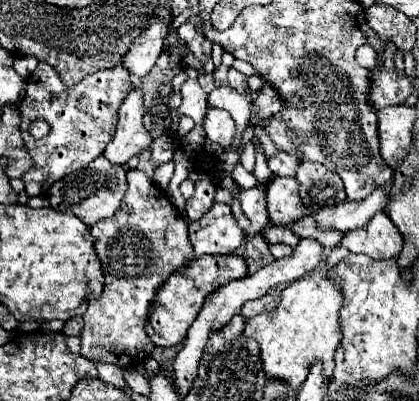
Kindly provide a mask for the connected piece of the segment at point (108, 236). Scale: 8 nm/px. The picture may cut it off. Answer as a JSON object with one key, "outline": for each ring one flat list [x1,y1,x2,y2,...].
{"outline":[[128,170,126,182,128,182,128,188,116,214,108,220,100,220,98,224,90,228,94,236,96,256,100,260,106,284,102,288,102,294,90,300,88,310,82,316,84,328,80,332,80,340,82,340,80,356,92,360,94,364,106,362,120,368,134,368,146,362,148,354,152,354,154,350,154,342,144,332,144,326,148,322,150,306,154,304,156,292,160,290,160,286,166,282,170,274,182,270,194,258,194,250,188,240,188,224,184,216,174,208,168,194,158,184,154,184,142,170]]}

